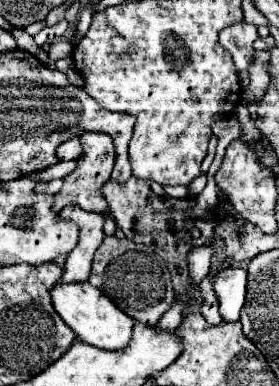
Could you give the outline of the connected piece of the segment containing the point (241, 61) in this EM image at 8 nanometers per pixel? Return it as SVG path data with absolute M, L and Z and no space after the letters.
M247 22L231 24L219 32L219 42L233 56L233 62L239 72L243 72L243 68L249 68L249 64L253 62L253 54L255 54L253 42L257 38L259 38L257 26Z

